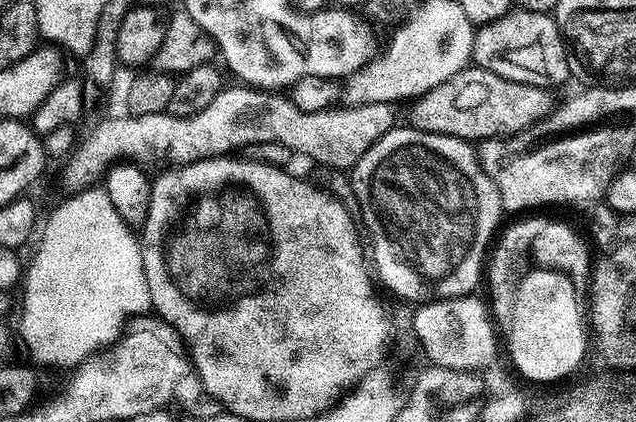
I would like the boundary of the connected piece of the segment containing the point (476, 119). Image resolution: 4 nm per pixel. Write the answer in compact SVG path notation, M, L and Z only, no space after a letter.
M475 64L460 70L450 80L438 84L430 92L420 95L411 103L411 125L431 134L449 134L465 140L486 138L507 139L508 134L527 131L536 122L548 117L554 109L553 91L547 86L518 84Z

